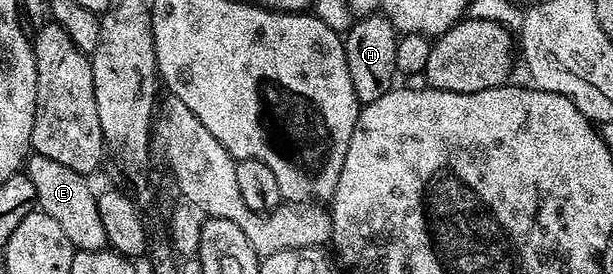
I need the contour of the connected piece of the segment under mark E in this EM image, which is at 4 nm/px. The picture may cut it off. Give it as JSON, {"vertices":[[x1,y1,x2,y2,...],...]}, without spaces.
{"vertices":[[30,152,23,171,35,186,36,208,59,223,67,239,71,239,74,250,95,251,108,246,107,231,103,231,103,222,99,219,97,193,89,186,90,178,86,174,71,171,71,167,63,167,63,163,55,163,55,159,47,159,47,155,35,152]]}

